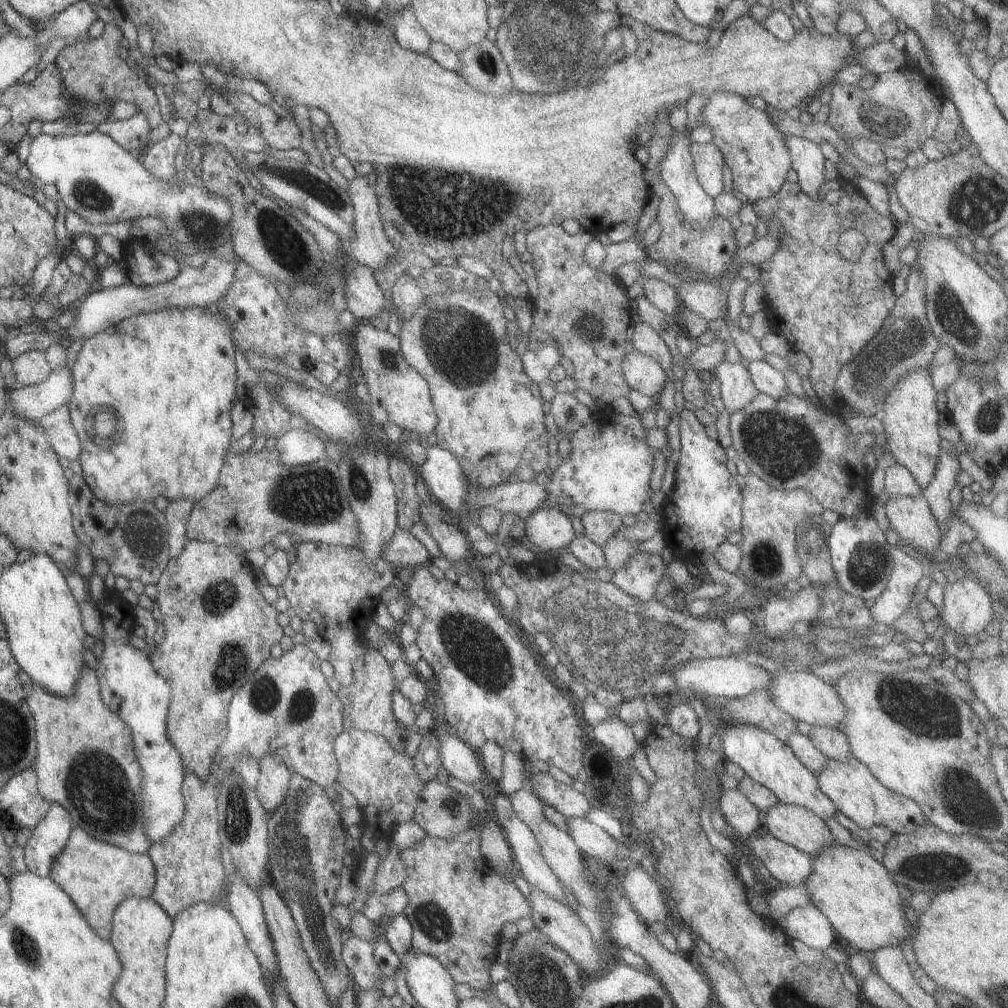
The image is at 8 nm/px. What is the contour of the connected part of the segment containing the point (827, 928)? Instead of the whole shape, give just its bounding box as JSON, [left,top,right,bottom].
[785,904,837,952]

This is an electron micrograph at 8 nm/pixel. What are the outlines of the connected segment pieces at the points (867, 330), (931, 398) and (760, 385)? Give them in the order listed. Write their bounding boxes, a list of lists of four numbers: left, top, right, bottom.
[[753,174,897,410],[881,368,941,490],[747,360,789,398]]

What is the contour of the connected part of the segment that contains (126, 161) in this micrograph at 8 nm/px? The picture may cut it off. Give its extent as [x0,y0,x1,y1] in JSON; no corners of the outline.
[25,130,231,256]

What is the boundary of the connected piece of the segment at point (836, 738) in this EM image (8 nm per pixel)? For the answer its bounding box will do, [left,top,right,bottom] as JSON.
[809,726,851,762]

